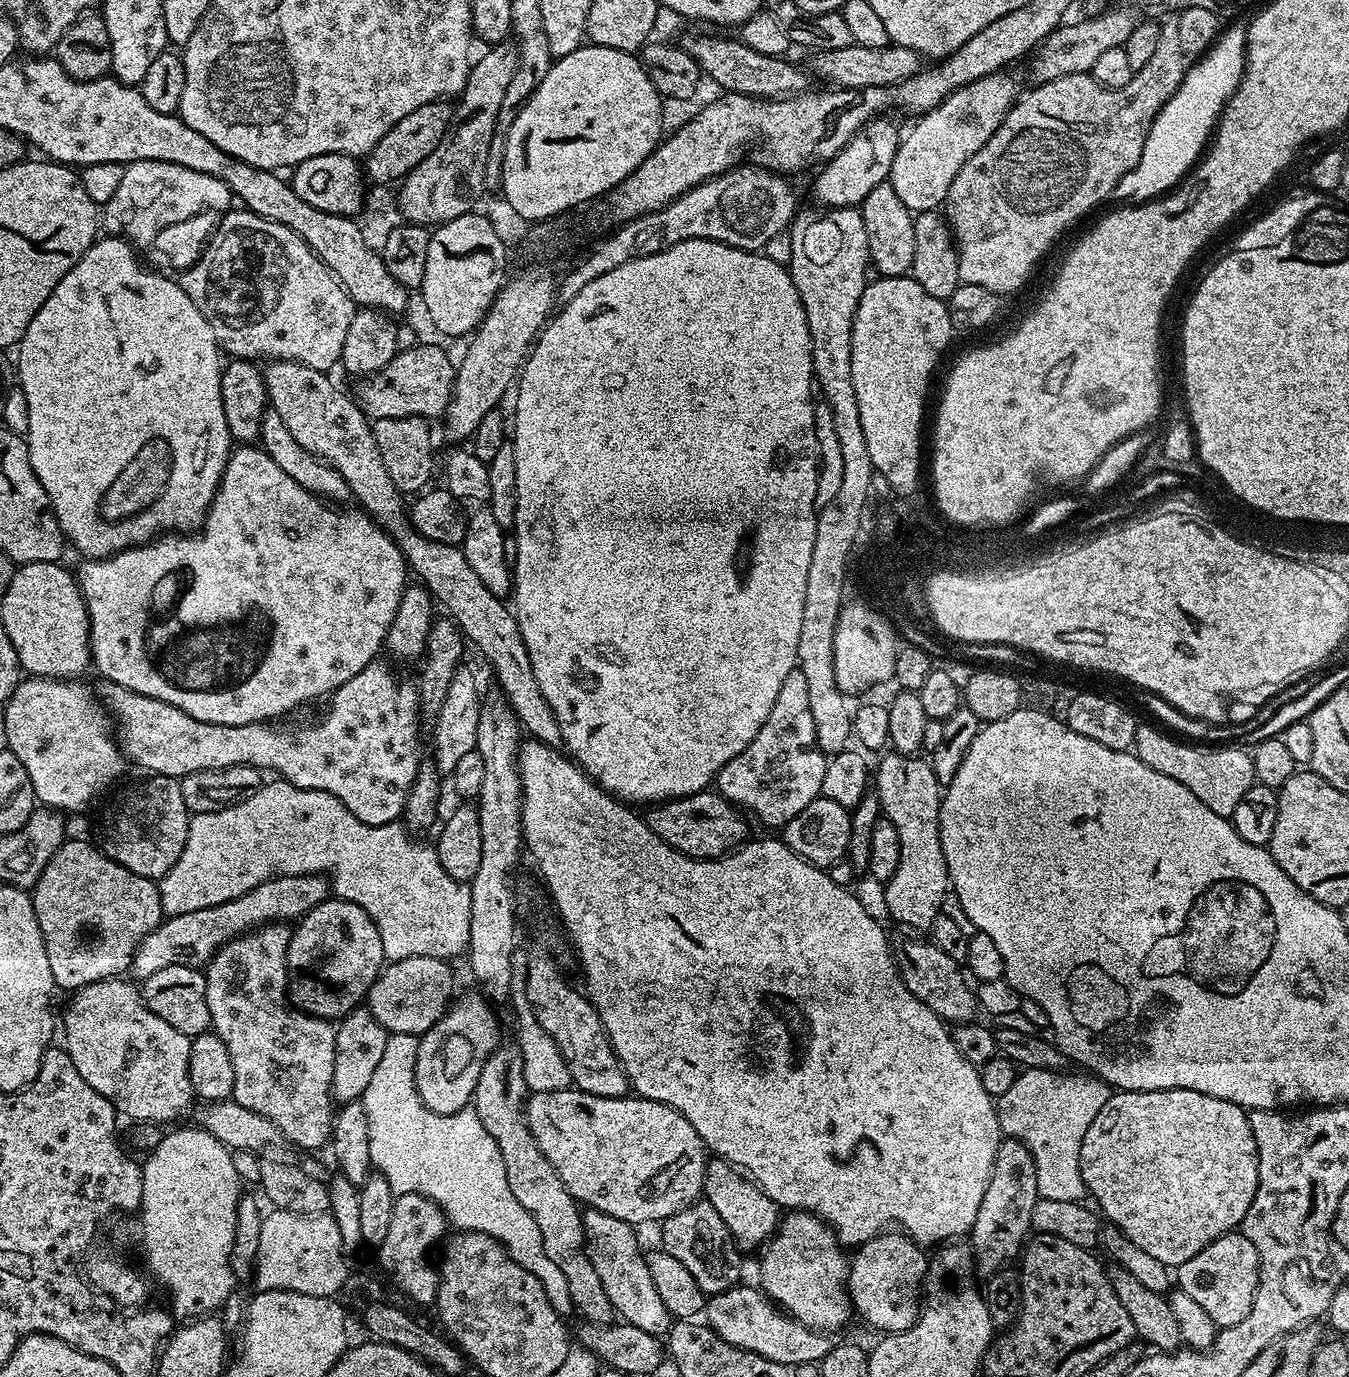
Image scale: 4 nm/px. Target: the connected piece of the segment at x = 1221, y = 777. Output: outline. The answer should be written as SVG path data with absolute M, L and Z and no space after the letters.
M1144 723L1137 727L1132 743L1134 755L1146 762L1150 770L1158 770L1158 774L1166 774L1166 778L1182 782L1182 786L1186 786L1186 790L1190 790L1190 794L1194 794L1194 798L1198 798L1202 806L1210 806L1214 814L1231 818L1246 790L1250 790L1250 786L1257 783L1251 751L1243 747L1207 748L1204 742L1185 742L1159 727L1156 728Z

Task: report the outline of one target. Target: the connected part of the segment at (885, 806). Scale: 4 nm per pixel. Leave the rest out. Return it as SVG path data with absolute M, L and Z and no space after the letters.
M893 751L887 755L881 755L875 765L874 791L880 799L883 819L894 822L894 830L898 830L898 842L902 850L894 878L883 885L884 904L898 923L908 928L928 930L934 918L941 915L942 900L950 891L948 863L940 837L942 786L927 759L920 760L919 755L903 756Z

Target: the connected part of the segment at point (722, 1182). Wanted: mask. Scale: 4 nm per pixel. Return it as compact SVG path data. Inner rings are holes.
M712 1158L708 1160L708 1165L704 1171L704 1191L703 1199L710 1202L710 1206L714 1206L714 1210L718 1210L718 1218L722 1218L722 1222L726 1222L726 1230L730 1230L730 1234L734 1237L737 1245L741 1249L747 1248L759 1249L768 1243L773 1233L776 1232L782 1219L782 1209L779 1204L775 1204L764 1191L760 1189L760 1185L749 1180L739 1168L734 1168L727 1164L725 1160Z

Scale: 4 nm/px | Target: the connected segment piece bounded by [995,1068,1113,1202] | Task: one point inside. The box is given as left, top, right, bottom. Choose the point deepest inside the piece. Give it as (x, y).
(1050, 1112)

